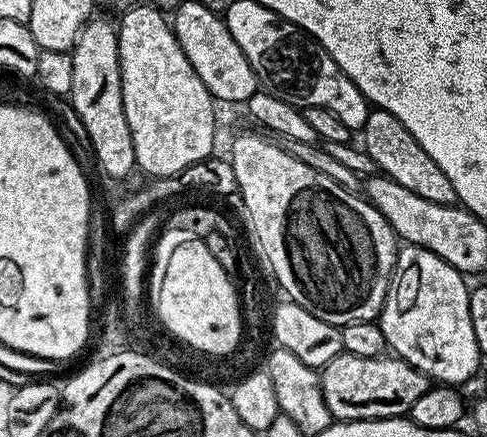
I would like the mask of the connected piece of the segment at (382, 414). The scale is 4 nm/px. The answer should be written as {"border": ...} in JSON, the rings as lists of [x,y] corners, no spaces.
{"border":[[[343,351],[319,372],[323,399],[327,399],[327,407],[337,421],[378,421],[388,417],[404,417],[415,399],[431,388],[430,378],[396,355],[360,357],[357,353]]]}

